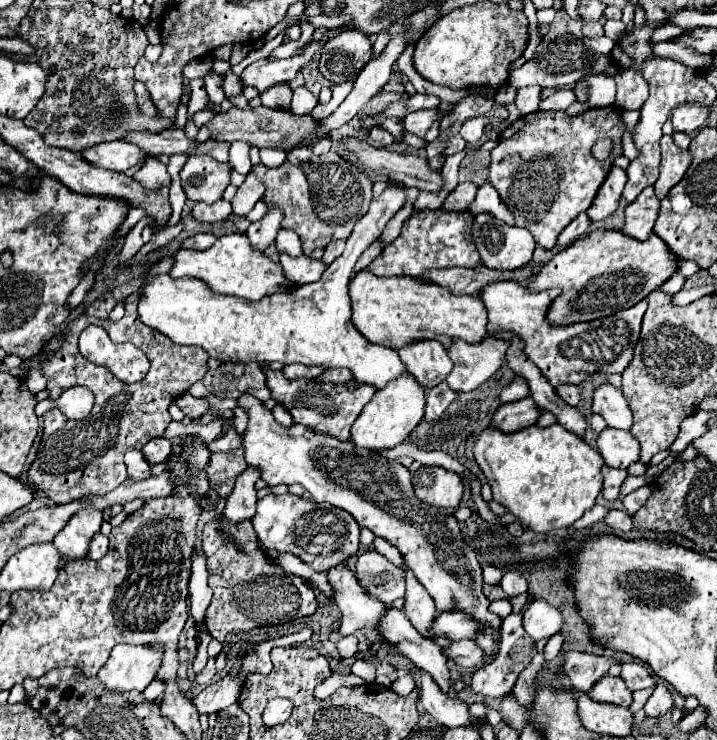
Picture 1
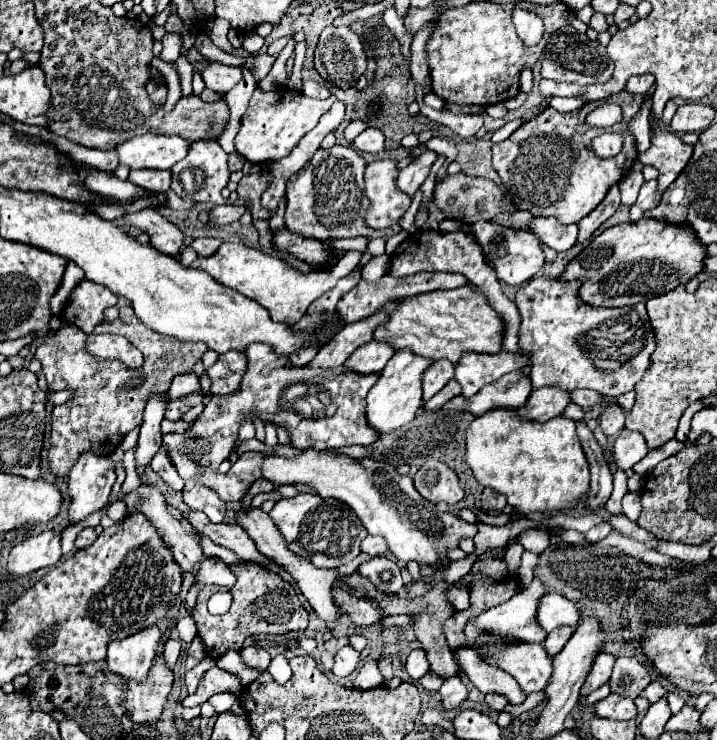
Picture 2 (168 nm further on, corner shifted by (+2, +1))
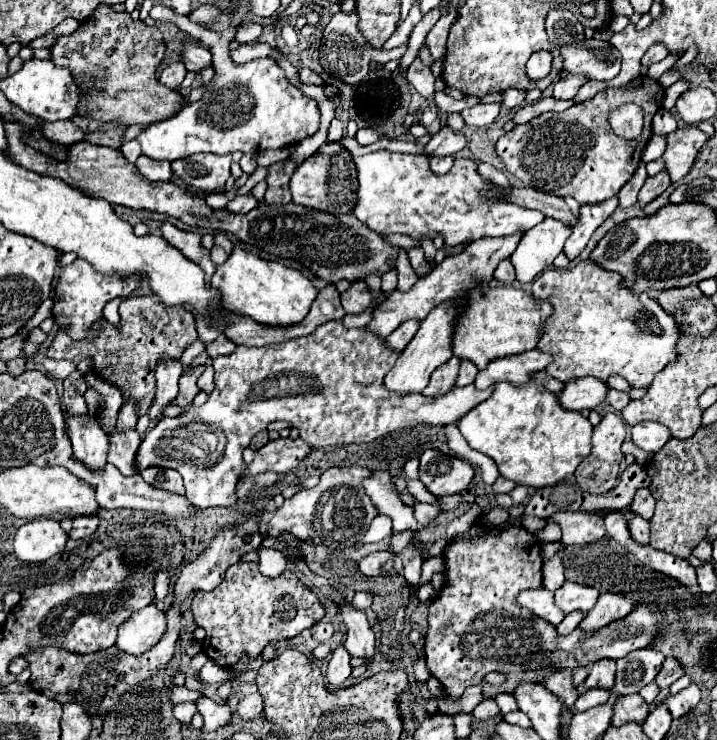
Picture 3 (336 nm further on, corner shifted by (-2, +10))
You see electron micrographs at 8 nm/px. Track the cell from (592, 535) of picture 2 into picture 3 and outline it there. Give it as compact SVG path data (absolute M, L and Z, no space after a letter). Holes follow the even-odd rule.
M556 512L548 520L560 524L562 544L588 544L606 534L604 520L588 512Z

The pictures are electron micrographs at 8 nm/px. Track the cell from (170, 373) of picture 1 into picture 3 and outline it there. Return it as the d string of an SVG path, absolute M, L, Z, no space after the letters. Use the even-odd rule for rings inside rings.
M136 296L126 298L120 304L120 326L110 324L106 318L98 320L82 340L72 340L66 328L58 328L54 334L52 344L46 350L46 356L52 360L92 360L92 370L106 380L108 384L116 386L122 392L122 400L136 402L136 416L144 416L152 404L156 384L154 372L156 364L164 358L180 360L182 352L198 340L196 332L196 318L180 308L164 308L156 296Z

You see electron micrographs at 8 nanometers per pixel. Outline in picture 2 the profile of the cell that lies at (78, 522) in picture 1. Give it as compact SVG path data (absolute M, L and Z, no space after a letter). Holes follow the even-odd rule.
M84 451L80 455L68 475L68 493L72 499L68 515L74 525L108 503L114 481L114 463L108 455L100 457L92 451Z

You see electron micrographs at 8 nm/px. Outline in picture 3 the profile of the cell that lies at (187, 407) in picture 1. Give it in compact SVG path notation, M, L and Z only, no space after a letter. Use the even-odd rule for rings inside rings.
M202 364L202 366L194 366L192 370L188 370L188 372L182 374L182 378L180 378L180 396L174 400L176 406L184 406L184 404L188 404L188 402L200 392L196 380L202 376L204 368L206 368L204 364Z

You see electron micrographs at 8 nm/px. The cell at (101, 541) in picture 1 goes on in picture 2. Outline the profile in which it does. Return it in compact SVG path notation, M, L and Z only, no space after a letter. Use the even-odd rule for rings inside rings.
M82 529L82 531L78 533L78 537L76 537L76 547L78 547L78 549L90 547L96 537L98 537L98 535L96 535L94 529Z

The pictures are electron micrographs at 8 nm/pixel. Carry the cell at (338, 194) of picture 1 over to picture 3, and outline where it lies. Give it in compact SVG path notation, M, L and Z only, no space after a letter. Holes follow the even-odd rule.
M326 142L318 148L316 154L306 158L292 174L290 178L290 192L292 192L292 202L300 206L308 206L312 210L324 210L326 214L352 214L352 206L356 206L356 164L352 154L340 144L340 142Z

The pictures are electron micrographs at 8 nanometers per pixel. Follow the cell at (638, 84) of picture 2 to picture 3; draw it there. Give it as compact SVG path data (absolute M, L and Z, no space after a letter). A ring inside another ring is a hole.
M656 44L656 46L652 46L650 50L648 50L648 54L644 54L641 59L642 66L646 66L646 68L650 68L652 64L656 64L656 62L660 62L660 60L664 60L668 55L668 50L664 48L664 46L660 46L660 44Z

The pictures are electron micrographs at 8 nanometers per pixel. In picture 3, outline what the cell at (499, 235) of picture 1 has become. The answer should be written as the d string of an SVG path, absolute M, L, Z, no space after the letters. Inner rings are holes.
M546 218L538 226L524 232L514 254L510 256L516 268L516 280L532 282L542 270L552 266L570 232L570 226L564 226L564 222L554 218Z

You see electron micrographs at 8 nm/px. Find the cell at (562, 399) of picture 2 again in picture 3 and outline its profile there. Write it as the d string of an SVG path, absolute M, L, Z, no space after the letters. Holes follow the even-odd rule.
M574 378L564 384L564 390L558 394L558 402L566 410L592 410L604 402L606 390L608 386L598 378Z

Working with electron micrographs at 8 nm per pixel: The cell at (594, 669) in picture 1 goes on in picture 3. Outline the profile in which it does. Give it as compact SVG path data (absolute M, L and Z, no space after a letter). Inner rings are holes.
M604 658L604 662L594 662L590 668L590 674L584 682L584 688L612 688L614 684L614 672L616 672L616 662L610 658Z

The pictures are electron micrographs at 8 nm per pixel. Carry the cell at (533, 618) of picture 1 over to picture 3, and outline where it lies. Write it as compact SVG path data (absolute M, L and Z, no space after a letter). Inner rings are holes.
M564 582L554 594L556 594L554 602L564 614L568 614L572 610L580 610L586 614L596 604L596 598L598 598L598 590L580 586L574 582Z

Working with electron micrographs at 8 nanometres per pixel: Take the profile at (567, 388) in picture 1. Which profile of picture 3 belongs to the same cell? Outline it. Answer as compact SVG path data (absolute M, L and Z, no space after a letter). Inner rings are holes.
M608 388L608 394L606 394L606 404L614 406L616 410L622 410L626 404L630 402L630 396L626 392L620 392L616 388Z

